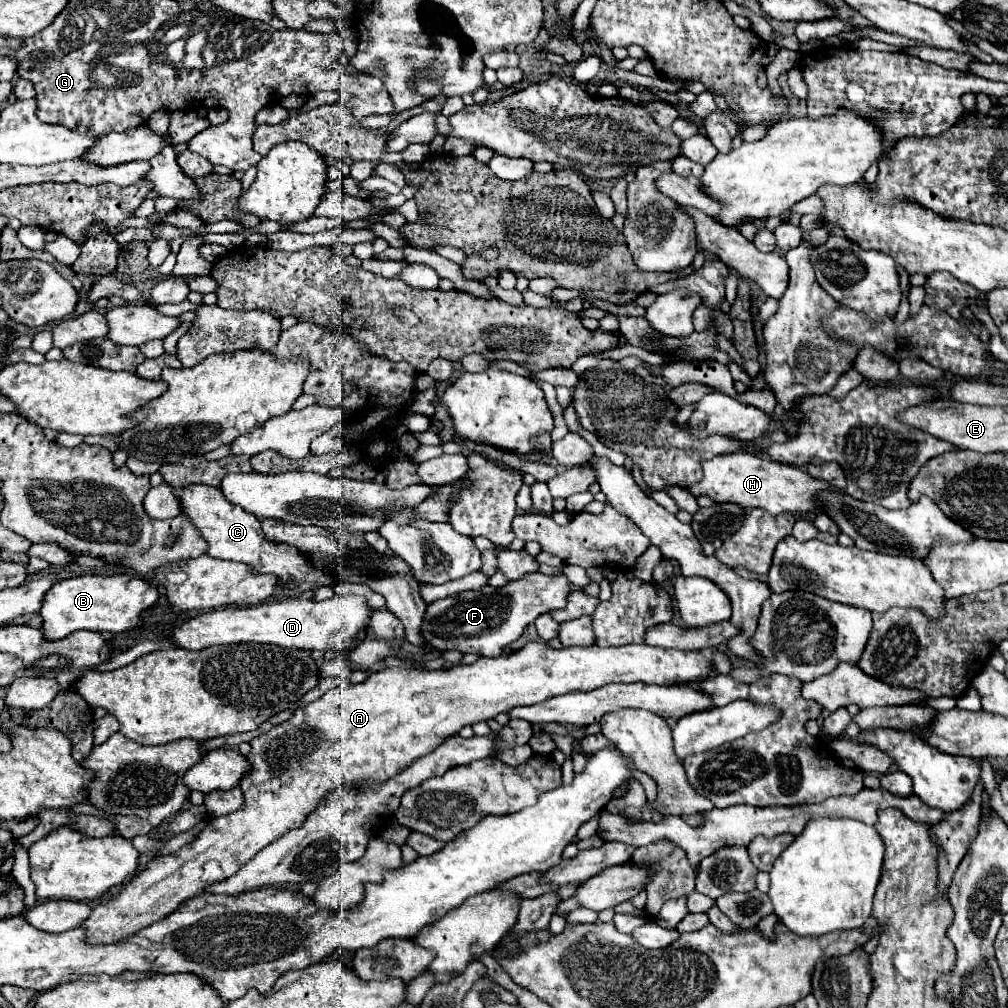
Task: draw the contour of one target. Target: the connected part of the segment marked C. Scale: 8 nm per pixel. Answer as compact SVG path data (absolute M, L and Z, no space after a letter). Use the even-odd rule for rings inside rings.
M195 484L195 488L185 488L185 492L181 494L181 506L183 514L197 524L203 538L207 540L209 556L245 562L261 574L275 574L279 578L279 586L287 586L299 592L313 592L319 586L335 584L335 578L329 572L323 572L323 568L315 568L307 556L295 550L295 546L267 540L259 520L253 514L239 508L237 504L227 502L219 488L207 488L201 484Z

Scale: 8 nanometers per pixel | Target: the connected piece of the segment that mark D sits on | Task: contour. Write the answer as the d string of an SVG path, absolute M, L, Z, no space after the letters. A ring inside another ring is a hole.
M333 596L331 600L309 600L309 598L287 598L281 602L265 602L259 606L249 608L219 608L209 610L203 614L197 614L195 618L187 620L183 626L175 628L171 634L171 642L179 648L187 650L203 650L209 646L221 646L221 644L239 644L239 642L261 642L261 644L277 644L281 648L303 648L303 650L337 650L345 652L351 648L351 644L361 636L361 632L367 628L371 618L371 608L365 604L365 598L359 596Z

